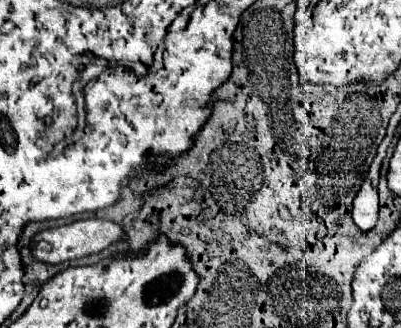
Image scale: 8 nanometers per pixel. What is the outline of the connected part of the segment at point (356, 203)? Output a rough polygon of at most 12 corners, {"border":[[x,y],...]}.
{"border":[[363,185],[353,199],[353,221],[369,231],[377,223],[377,189]]}

